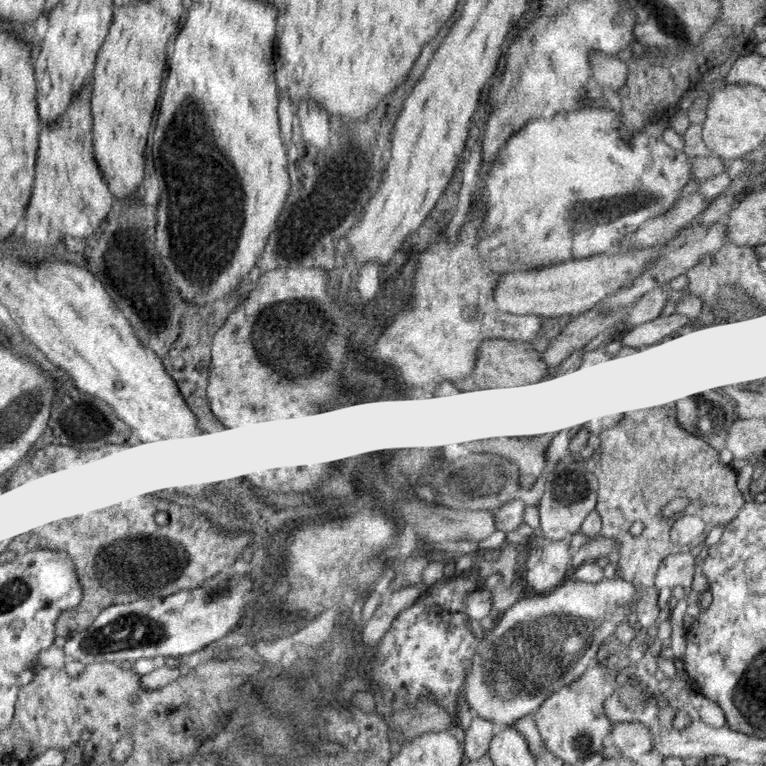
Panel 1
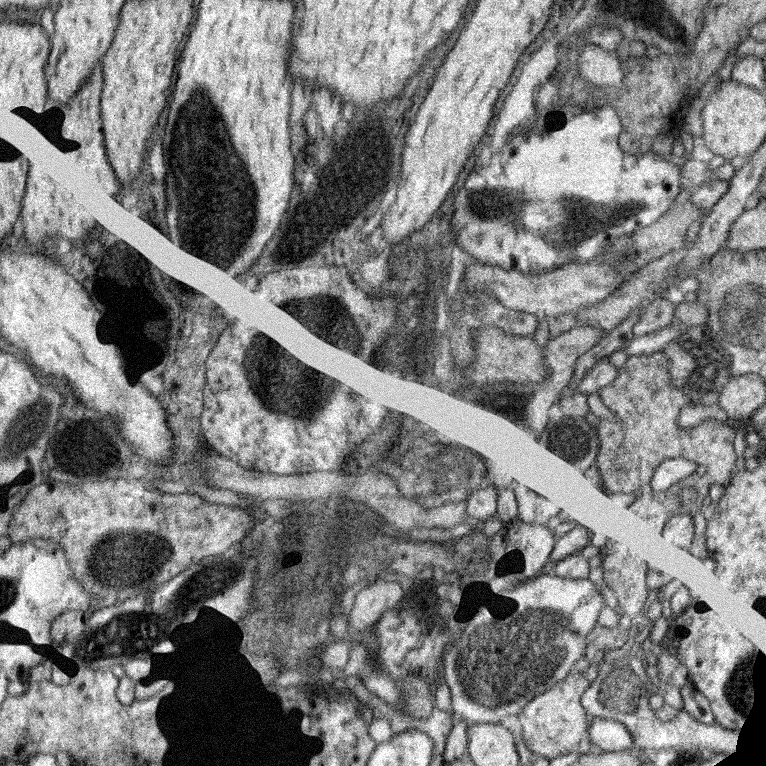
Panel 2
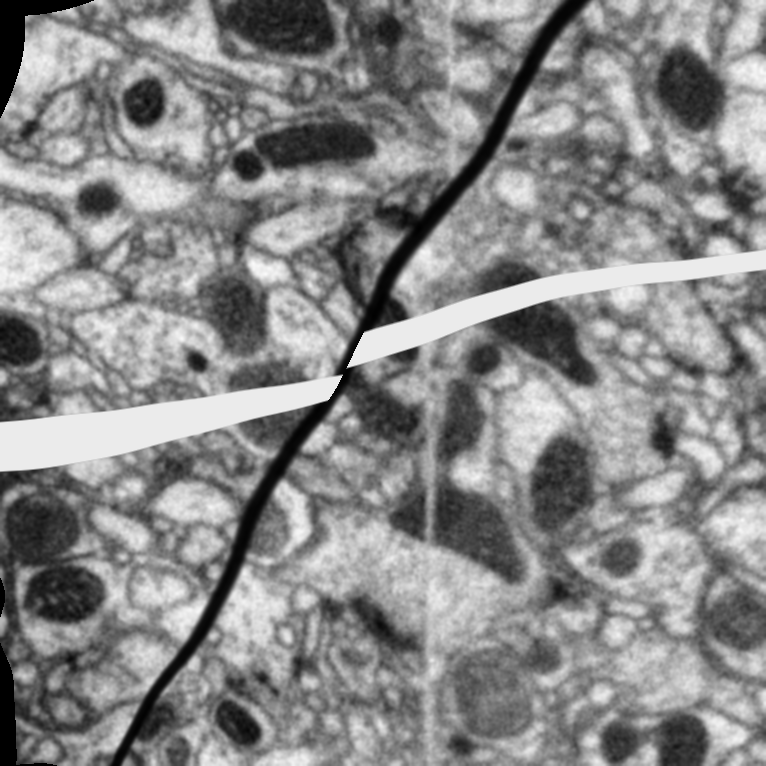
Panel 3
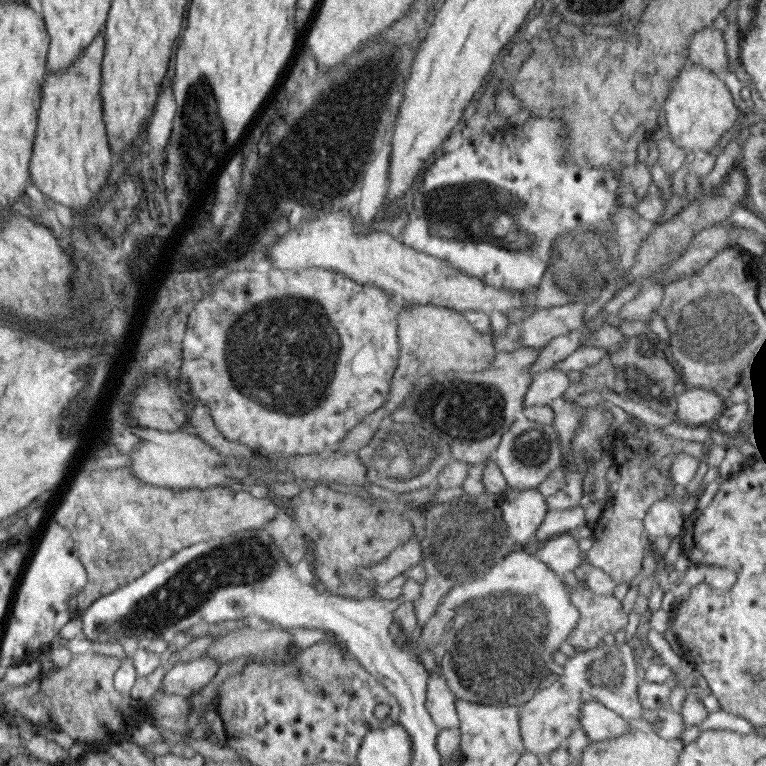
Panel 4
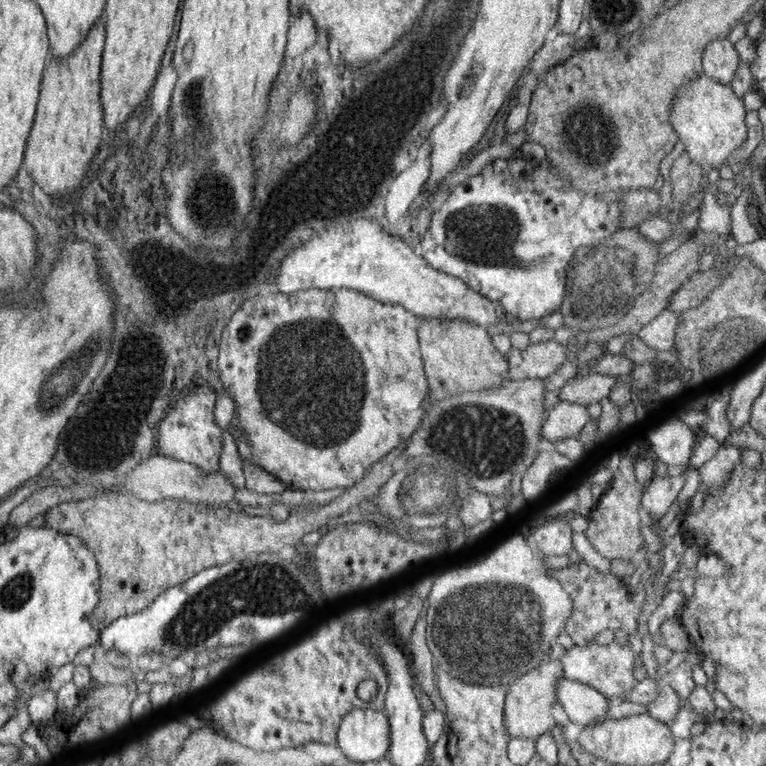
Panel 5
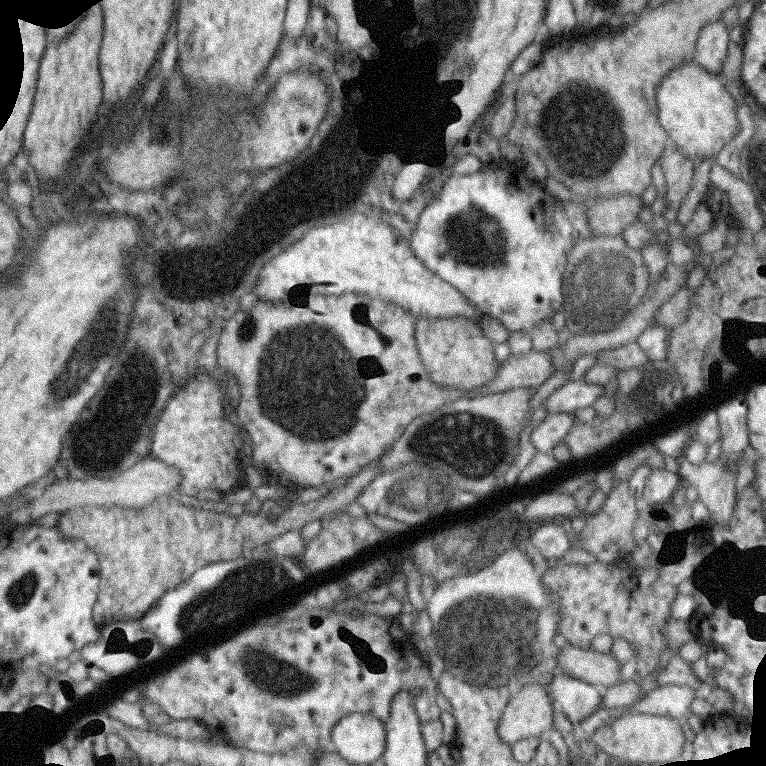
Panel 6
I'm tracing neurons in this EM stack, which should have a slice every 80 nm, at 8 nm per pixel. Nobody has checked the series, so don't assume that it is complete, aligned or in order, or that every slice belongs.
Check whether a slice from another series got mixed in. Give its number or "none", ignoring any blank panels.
3

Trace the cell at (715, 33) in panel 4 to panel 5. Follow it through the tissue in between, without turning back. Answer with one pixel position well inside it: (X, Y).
(721, 57)

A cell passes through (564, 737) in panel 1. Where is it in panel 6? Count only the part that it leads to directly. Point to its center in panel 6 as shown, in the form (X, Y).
(528, 714)

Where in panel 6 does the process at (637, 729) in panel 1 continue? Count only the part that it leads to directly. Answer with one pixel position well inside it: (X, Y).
(579, 700)

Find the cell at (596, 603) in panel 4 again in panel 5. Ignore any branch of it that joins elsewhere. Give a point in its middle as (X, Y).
(598, 602)

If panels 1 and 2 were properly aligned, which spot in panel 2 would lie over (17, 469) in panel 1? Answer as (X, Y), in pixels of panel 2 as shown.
(15, 503)

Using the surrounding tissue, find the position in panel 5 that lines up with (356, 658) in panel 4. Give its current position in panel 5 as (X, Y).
(339, 630)

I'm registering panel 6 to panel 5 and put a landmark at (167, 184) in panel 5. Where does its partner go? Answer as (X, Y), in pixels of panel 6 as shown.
(167, 184)

